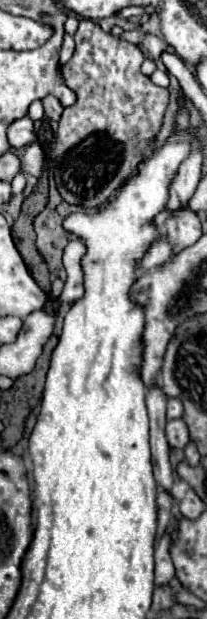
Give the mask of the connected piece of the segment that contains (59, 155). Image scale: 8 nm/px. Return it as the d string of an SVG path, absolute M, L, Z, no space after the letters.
M81 20L73 38L75 52L71 60L61 66L61 76L65 86L75 92L77 100L73 106L63 108L53 148L53 172L57 190L65 202L93 210L99 208L103 202L111 200L119 192L119 188L137 174L139 164L151 158L155 150L155 136L161 130L163 114L169 104L169 92L167 88L155 86L151 78L139 70L145 56L135 44L103 32L101 26L91 20Z

